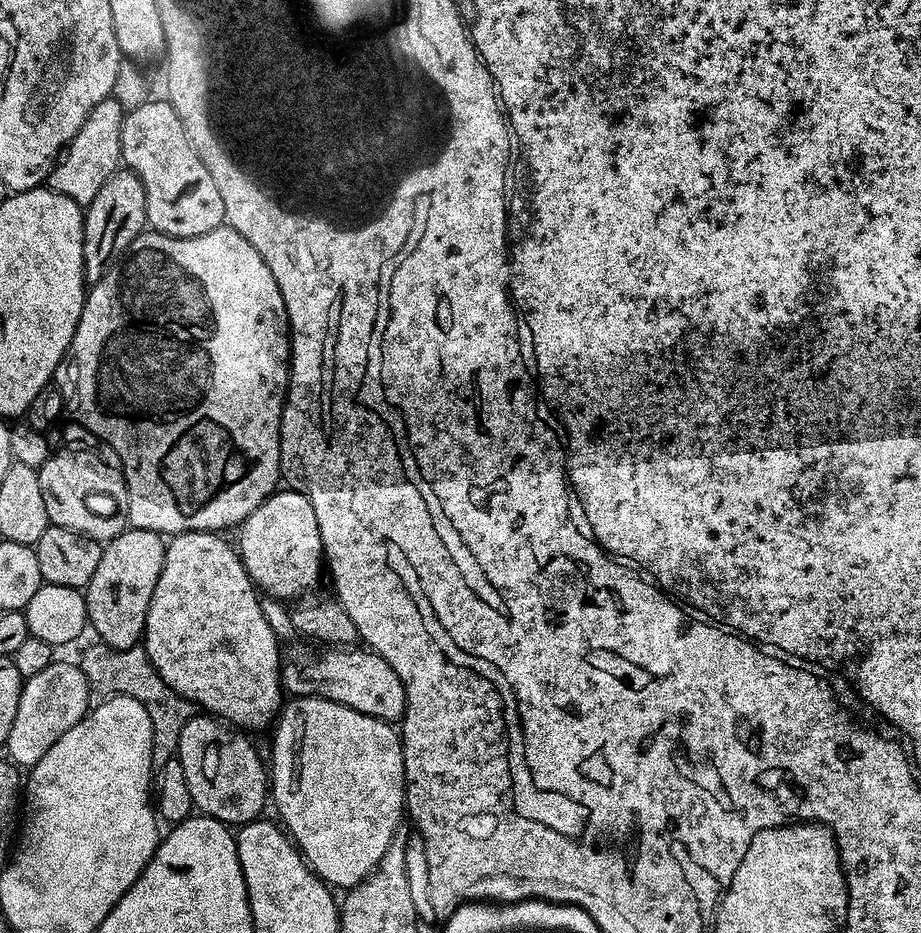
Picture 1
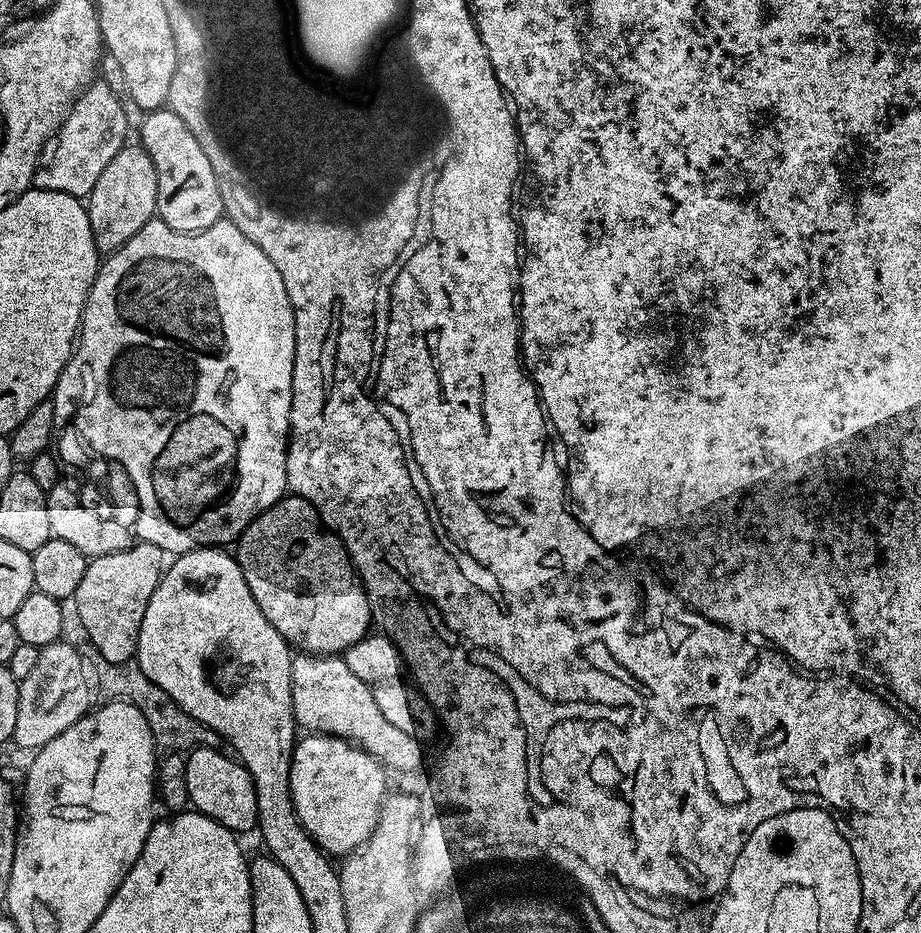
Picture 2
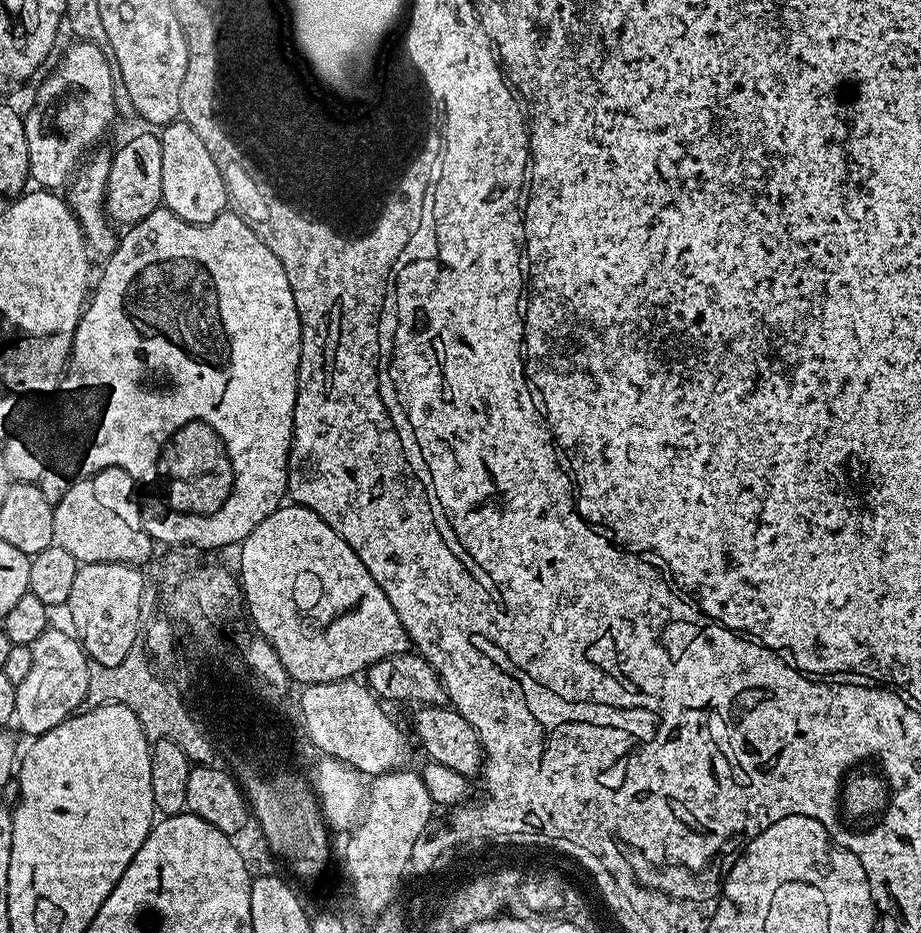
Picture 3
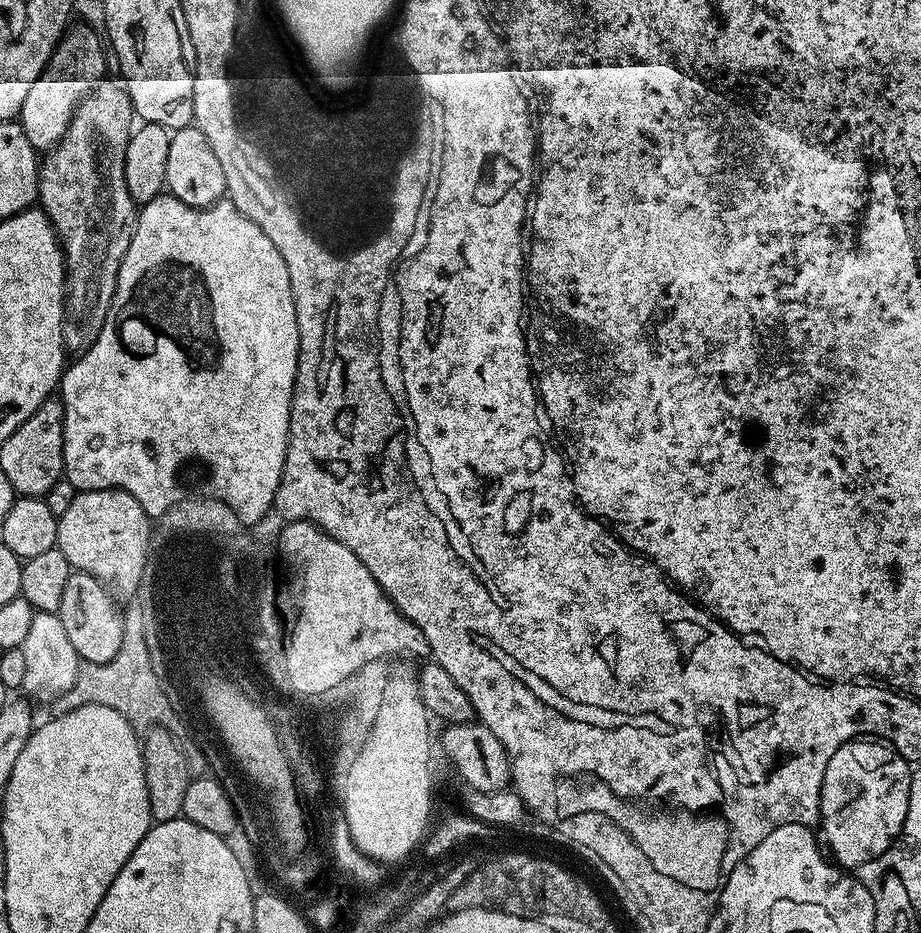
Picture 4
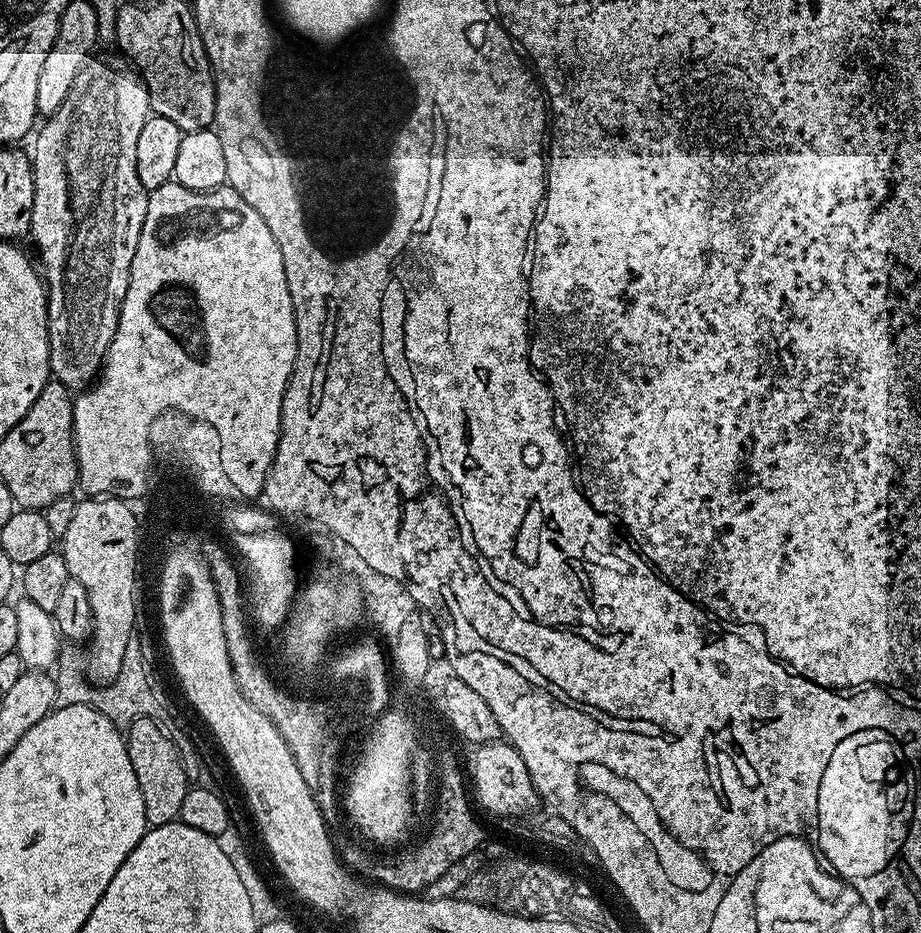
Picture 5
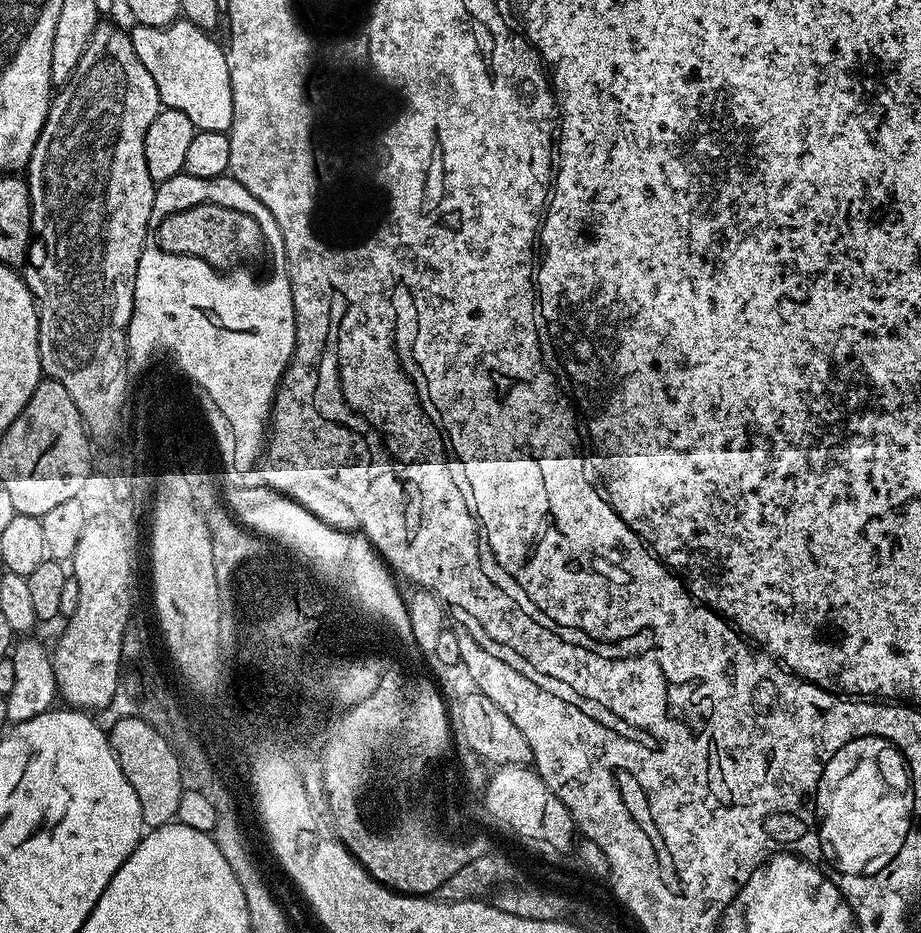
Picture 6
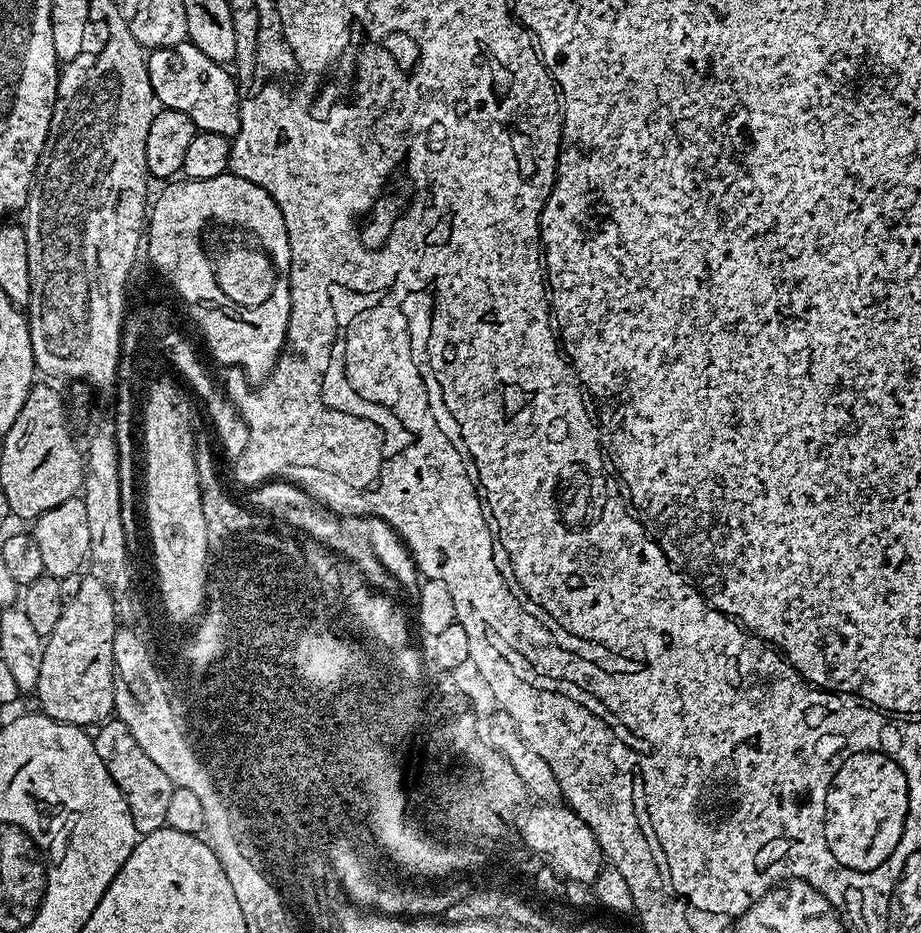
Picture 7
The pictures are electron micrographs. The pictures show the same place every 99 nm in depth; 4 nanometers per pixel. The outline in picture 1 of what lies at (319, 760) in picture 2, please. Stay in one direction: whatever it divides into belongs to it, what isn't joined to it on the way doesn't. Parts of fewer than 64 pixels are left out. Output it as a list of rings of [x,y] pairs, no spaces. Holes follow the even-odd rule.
[[[297,696],[289,699],[281,707],[278,719],[275,721],[276,733],[272,736],[272,764],[270,760],[270,800],[276,803],[276,812],[279,823],[286,829],[291,841],[300,849],[300,855],[304,857],[309,868],[333,889],[347,890],[355,884],[361,884],[369,874],[378,866],[378,862],[384,859],[386,850],[397,839],[396,827],[400,819],[406,816],[406,797],[404,794],[404,745],[399,731],[396,732],[387,720],[379,720],[370,714],[362,714],[345,704],[339,704],[333,700],[327,700],[325,696]]]

